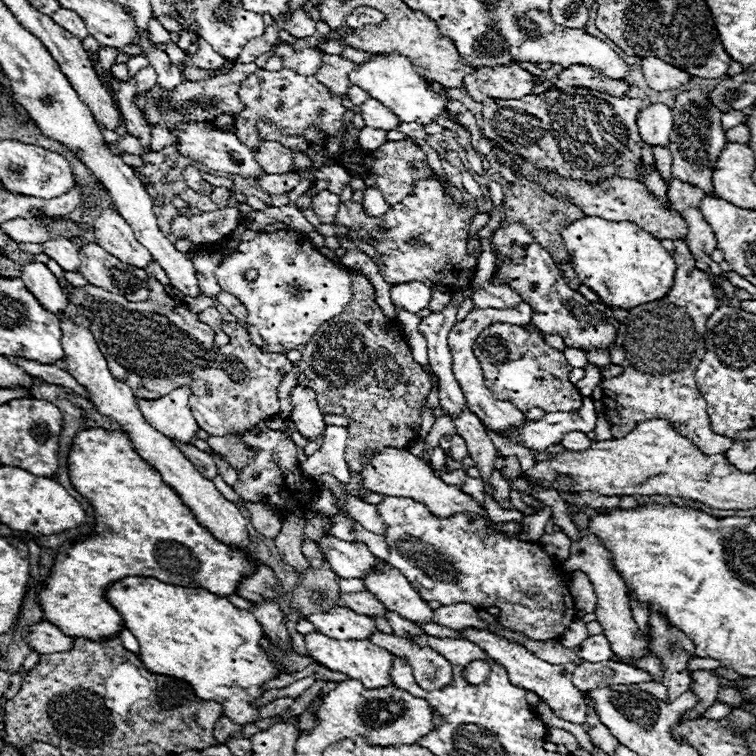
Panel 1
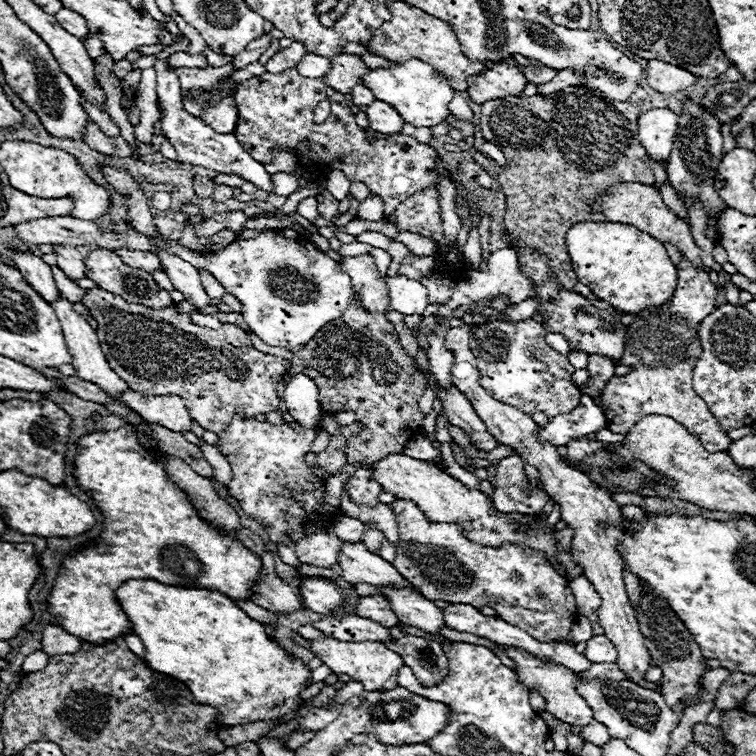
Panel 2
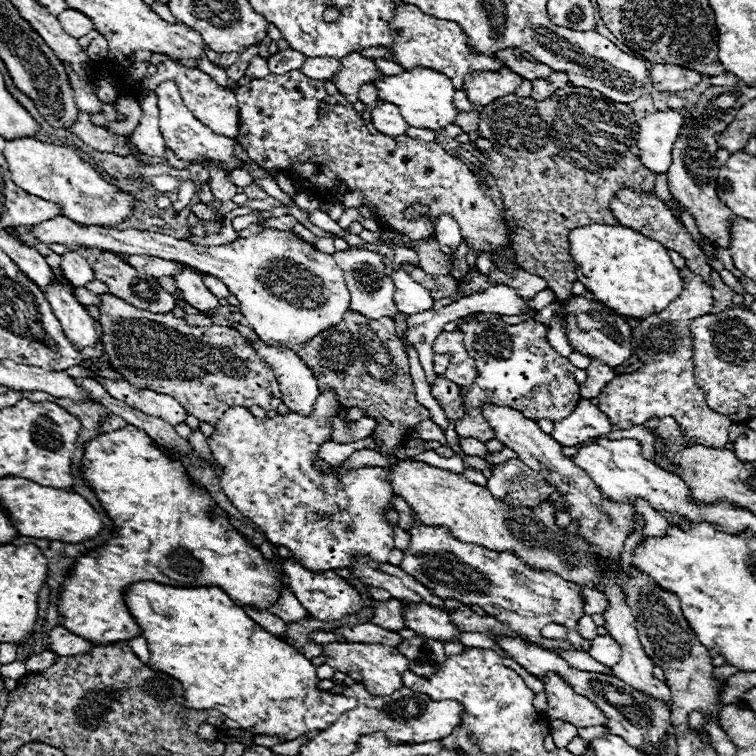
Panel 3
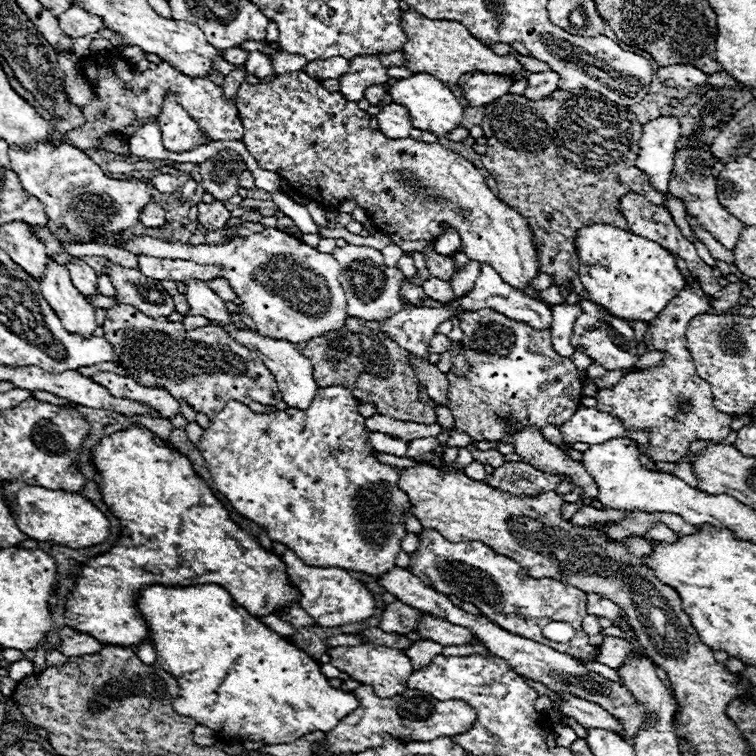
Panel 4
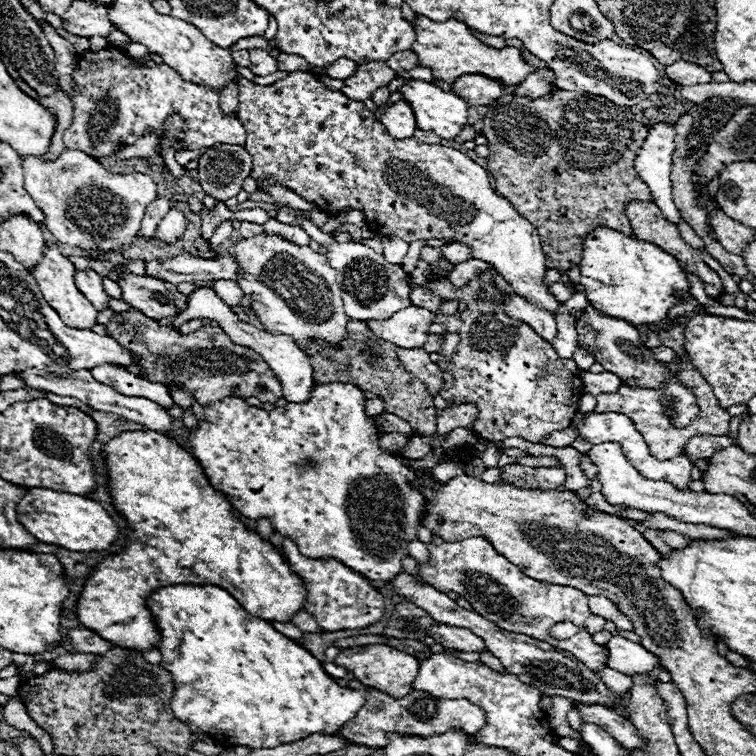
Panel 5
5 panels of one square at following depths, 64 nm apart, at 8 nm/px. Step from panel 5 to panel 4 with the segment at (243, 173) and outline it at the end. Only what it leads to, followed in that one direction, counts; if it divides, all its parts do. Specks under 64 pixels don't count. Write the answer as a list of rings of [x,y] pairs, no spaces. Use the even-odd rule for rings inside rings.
[[[222,148],[212,158],[202,162],[198,170],[200,170],[204,190],[212,194],[216,200],[224,202],[234,194],[238,194],[238,188],[240,188],[238,176],[244,170],[248,170],[248,166],[240,154],[236,154],[234,150]]]

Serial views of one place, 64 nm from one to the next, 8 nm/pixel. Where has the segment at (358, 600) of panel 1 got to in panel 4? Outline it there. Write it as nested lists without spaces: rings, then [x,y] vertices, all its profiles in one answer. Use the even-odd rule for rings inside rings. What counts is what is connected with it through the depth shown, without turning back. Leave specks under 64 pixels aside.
[[[394,602],[394,604],[388,604],[386,610],[384,610],[384,616],[382,616],[382,622],[380,622],[380,628],[384,632],[396,632],[396,634],[410,634],[410,632],[416,632],[416,624],[420,622],[420,616],[422,612],[404,604],[404,602]]]

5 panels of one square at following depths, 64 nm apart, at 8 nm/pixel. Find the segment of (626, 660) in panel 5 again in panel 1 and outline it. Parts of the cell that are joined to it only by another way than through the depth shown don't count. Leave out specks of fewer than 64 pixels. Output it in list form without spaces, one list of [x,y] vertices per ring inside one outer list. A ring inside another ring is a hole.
[[[590,636],[580,644],[578,656],[586,662],[606,662],[614,656],[606,636]]]

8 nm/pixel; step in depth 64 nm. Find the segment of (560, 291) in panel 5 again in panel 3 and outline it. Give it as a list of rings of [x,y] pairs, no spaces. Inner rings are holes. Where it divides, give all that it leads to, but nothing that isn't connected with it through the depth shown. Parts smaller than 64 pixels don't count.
[[[546,288],[546,290],[538,292],[538,294],[530,300],[530,306],[532,306],[532,308],[536,308],[536,310],[540,310],[540,308],[550,306],[552,302],[556,302],[556,294],[554,294],[550,288]]]

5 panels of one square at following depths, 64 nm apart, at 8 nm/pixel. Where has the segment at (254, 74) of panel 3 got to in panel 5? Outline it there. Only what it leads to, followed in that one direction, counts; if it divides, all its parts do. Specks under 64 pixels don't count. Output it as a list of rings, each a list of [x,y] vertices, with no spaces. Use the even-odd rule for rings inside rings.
[[[252,48],[250,50],[250,66],[248,68],[255,75],[266,76],[278,70],[278,62],[270,52],[266,52],[262,48]]]

